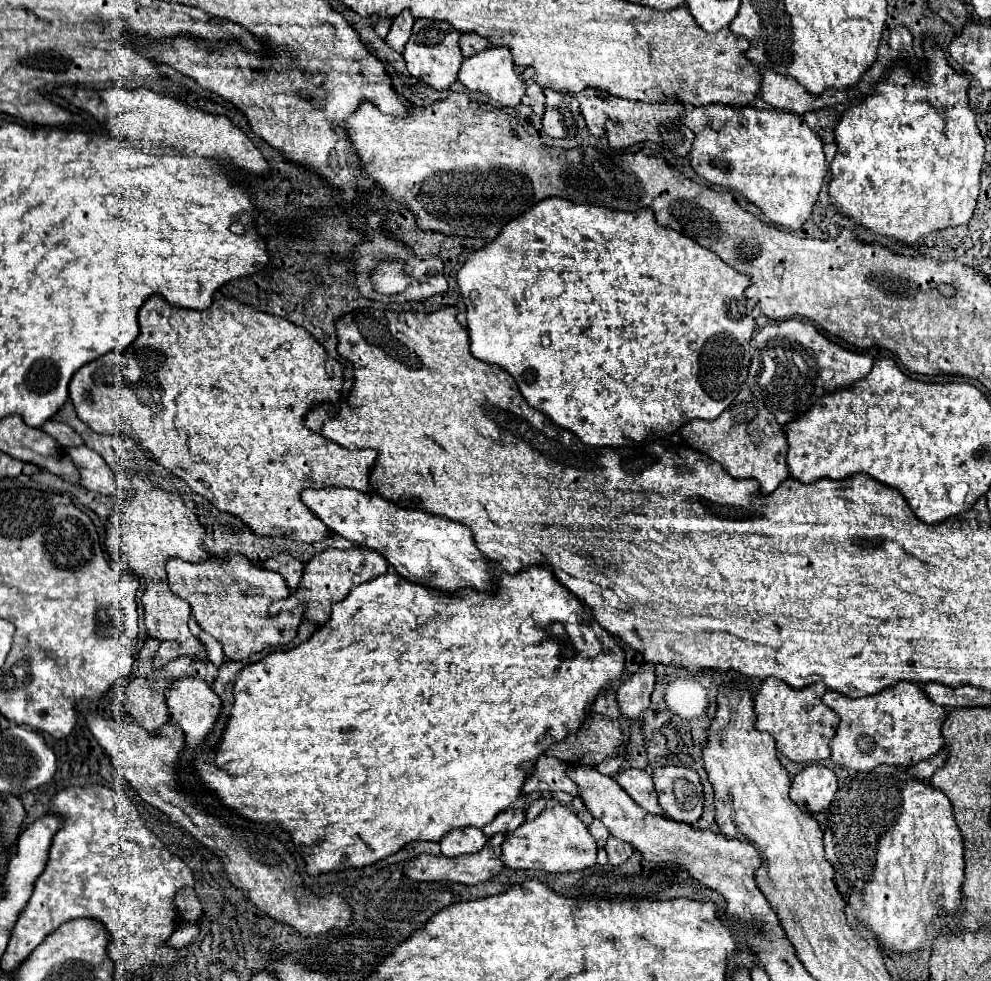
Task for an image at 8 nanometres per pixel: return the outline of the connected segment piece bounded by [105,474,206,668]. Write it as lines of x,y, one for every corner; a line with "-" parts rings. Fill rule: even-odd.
132,474
128,489
118,487
115,497
114,514
110,516
110,524
106,528
105,544
107,552
118,554
118,558
124,558
124,562
142,578
144,582
144,594
142,594
142,606
144,606
144,622
148,628
148,634
158,638
160,650
154,656
156,668
162,668
162,664
168,664
176,660
180,654
188,656
200,656
204,654
202,642
192,636
188,630
188,618
190,618
190,604
186,600
180,600
172,594
166,580
166,560
170,556
178,556
188,562
204,560
204,528
200,526
196,514
182,502
180,496
162,490
150,480
142,480
140,476

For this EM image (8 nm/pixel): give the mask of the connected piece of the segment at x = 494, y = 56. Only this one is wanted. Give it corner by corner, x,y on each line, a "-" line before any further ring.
490,46
488,50
484,50
480,54
464,58
460,72
458,72
458,82
472,92
478,90
482,94
488,94
492,100
496,100
502,106
518,106
526,92
526,84
524,84
520,72
514,68
508,48
504,48
504,46
498,46
498,48

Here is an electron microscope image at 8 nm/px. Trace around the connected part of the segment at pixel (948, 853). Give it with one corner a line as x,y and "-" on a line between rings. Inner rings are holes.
876,766
876,768
874,768
874,770
870,770
870,772
856,772
856,770
848,770
848,776
846,776
846,778
842,778
842,780
840,780
840,782
838,782
838,784
840,784
840,788
838,788
838,792
836,792
836,798
834,798
834,802
832,802
832,804
830,804
830,808
828,808
828,810
826,810
826,812
820,812
820,814
818,814
818,816
816,816
816,818
818,818
818,824
820,824
820,828
822,828
822,830
824,830
824,837
823,837
823,841
824,841
824,847
825,847
825,856
826,856
826,858
827,858
827,860
828,860
828,861
830,861
830,862
832,862
832,866
834,866
834,876
836,876
836,884
838,884
838,888
840,888
840,894
842,894
842,896
844,896
844,900
846,900
846,904
848,904
848,906
846,906
846,916
848,916
848,920
852,920
852,922
854,922
854,920
856,920
856,918
860,918
860,920
862,920
862,922
866,922
866,924
868,924
868,926
870,926
870,930
872,930
872,932
874,932
874,934
876,934
876,936
878,936
878,938
880,938
880,940
882,940
882,942
884,942
884,944
886,944
886,946
892,946
892,948
900,948
900,952
912,952
912,950
916,950
916,948
920,948
920,946
922,946
922,944
924,944
924,940
926,940
926,936
928,936
928,926
932,926
932,922
934,922
934,920
936,920
936,918
946,918
946,916
944,916
944,914
948,914
948,912
954,912
954,910
956,910
956,908
958,908
958,906
960,906
960,886
962,886
962,844
960,844
960,832
958,832
958,828
956,828
956,822
954,822
954,814
952,814
952,808
950,808
950,800
948,800
948,798
946,798
946,794
944,794
944,792
940,792
940,790
936,790
936,788
934,788
934,786
932,786
932,784
928,784
928,782
920,782
920,780
916,780
916,778
912,778
912,776
910,776
910,774
908,774
908,772
906,772
906,770
902,770
902,768
896,768
896,766
-
831,842
832,842
832,844
838,844
838,852
840,852
840,856
842,856
842,858
858,858
858,860
860,860
860,858
862,858
862,860
866,860
866,862
862,862
862,864
858,864
858,862
856,862
856,864
846,864
846,866
844,866
844,860
843,860
843,862
842,862
842,860
840,860
840,859
841,859
841,858
840,858
840,856
839,856
839,854
838,854
838,852
837,852
837,850
836,850
836,847
833,847
833,850
832,850
832,847
831,847

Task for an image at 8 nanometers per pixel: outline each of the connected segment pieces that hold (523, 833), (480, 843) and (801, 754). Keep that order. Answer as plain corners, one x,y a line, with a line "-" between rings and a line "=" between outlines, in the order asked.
562,804
544,810
538,818
524,822
518,830
506,834
502,844
502,862
512,870
544,870
550,874
578,872
596,864
596,842
582,820
=
458,828
458,830
448,832
440,840
440,848
442,848
442,854
446,858
456,858
456,856
462,856
462,854
480,852
484,848
486,840
488,838
478,828
466,828
466,830
=
776,678
762,680
762,686
754,696
756,730
768,732
774,738
778,752
782,752
792,762
814,764
826,760
830,756
828,744
834,738
840,720
836,712
832,712
832,708
828,708
822,702
824,694
826,694
826,686
820,682
802,690
794,690

